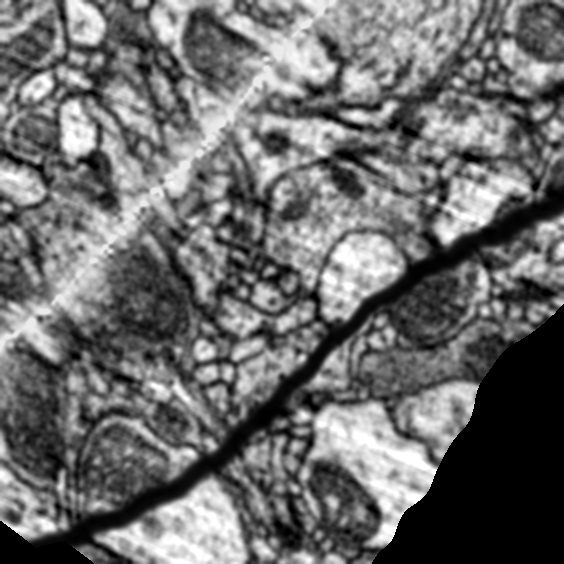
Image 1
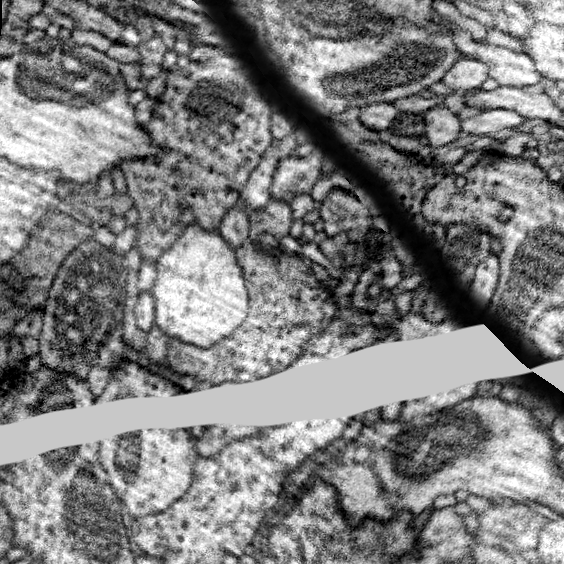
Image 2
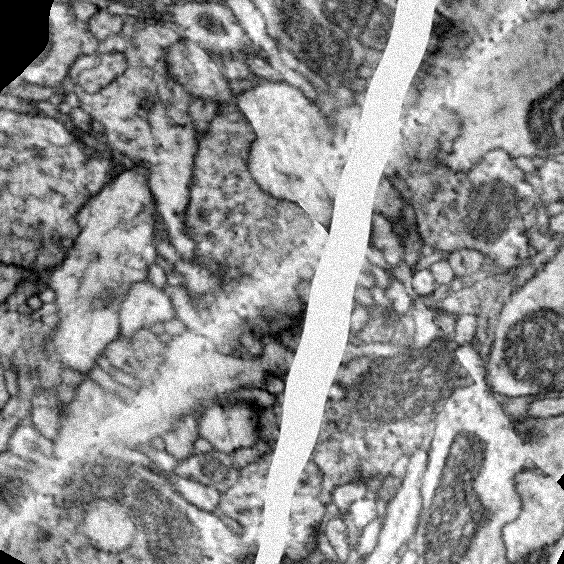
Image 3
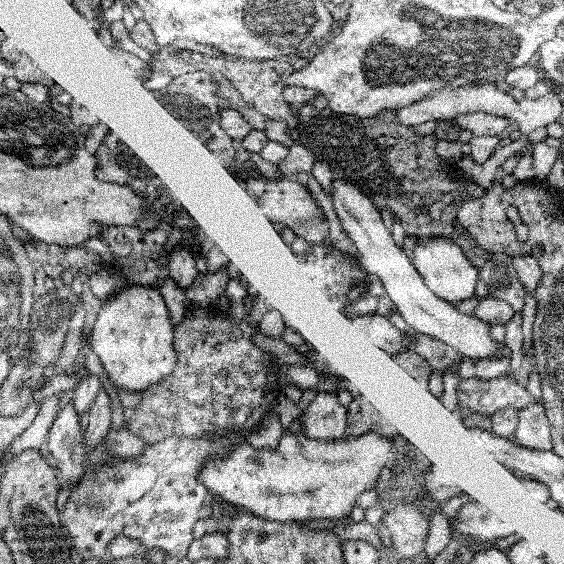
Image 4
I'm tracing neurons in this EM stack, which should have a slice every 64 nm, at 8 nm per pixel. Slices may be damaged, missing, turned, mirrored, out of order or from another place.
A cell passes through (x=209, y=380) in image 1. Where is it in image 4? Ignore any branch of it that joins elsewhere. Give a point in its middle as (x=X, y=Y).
(x=253, y=144)

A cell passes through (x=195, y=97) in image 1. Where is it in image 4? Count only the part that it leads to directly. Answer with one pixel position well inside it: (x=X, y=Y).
(x=325, y=419)

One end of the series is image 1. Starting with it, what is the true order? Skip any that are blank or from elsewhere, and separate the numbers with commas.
1, 2, 3, 4

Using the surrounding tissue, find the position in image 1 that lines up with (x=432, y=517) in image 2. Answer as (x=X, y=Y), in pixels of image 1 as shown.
(x=273, y=10)

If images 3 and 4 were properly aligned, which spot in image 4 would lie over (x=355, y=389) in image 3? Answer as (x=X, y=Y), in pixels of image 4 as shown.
(x=375, y=206)

